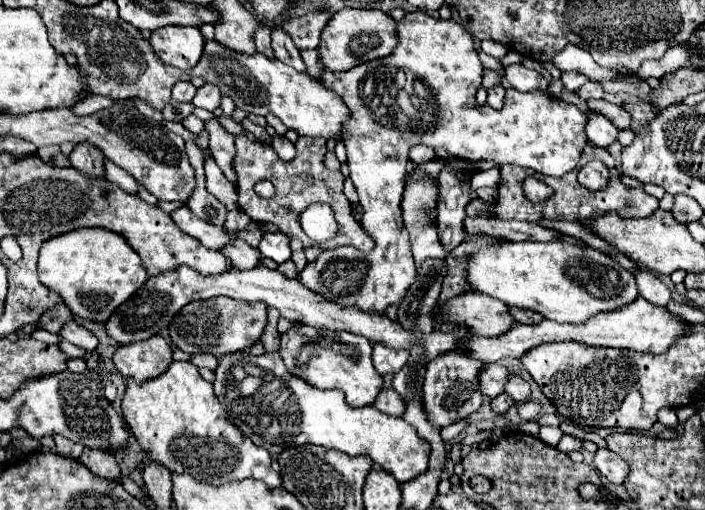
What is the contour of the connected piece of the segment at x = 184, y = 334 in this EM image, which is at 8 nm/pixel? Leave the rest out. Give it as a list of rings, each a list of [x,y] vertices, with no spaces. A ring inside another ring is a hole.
[[[210,297],[206,301],[192,301],[176,313],[174,321],[168,325],[168,333],[172,343],[190,353],[210,353],[214,357],[222,357],[226,353],[244,351],[252,347],[254,341],[260,339],[266,327],[266,305],[236,301],[230,297]]]

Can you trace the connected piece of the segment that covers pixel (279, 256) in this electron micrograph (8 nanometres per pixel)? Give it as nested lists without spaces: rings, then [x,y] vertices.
[[[266,233],[258,245],[264,257],[274,259],[276,263],[284,263],[290,259],[290,239],[282,233]]]

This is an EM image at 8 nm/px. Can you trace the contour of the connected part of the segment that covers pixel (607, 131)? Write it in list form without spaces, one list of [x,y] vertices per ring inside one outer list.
[[[588,113],[586,115],[586,137],[592,145],[596,147],[608,147],[610,143],[616,141],[618,129],[614,125],[610,125],[610,121],[606,117],[602,117],[600,113]]]

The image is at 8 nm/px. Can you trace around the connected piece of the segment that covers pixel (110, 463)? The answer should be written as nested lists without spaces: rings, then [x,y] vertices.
[[[86,447],[82,451],[82,455],[78,457],[78,461],[82,461],[82,465],[86,465],[90,469],[90,473],[94,473],[96,477],[120,483],[122,473],[120,473],[120,467],[118,467],[112,453],[106,453],[102,449],[88,449]]]

